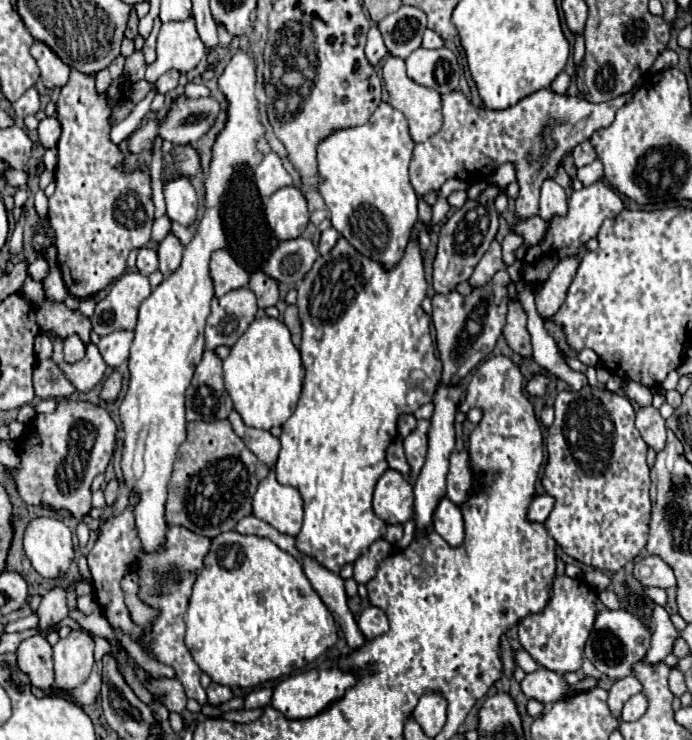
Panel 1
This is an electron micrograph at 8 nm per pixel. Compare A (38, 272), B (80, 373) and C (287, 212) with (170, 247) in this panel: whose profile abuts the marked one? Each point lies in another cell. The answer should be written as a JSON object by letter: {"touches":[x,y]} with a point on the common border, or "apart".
{"A":"apart","B":"apart","C":"apart"}

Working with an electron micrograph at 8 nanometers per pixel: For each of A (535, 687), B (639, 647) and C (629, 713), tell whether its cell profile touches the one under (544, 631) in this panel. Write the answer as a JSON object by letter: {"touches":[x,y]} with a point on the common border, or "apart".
{"A":{"touches":[550,670]},"B":{"touches":[589,633]},"C":"apart"}

